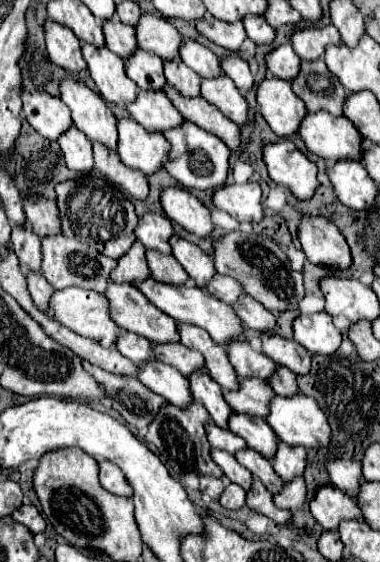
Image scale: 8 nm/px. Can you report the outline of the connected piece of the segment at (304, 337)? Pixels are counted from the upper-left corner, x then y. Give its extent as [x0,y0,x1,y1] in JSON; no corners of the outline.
[294,313,342,355]

